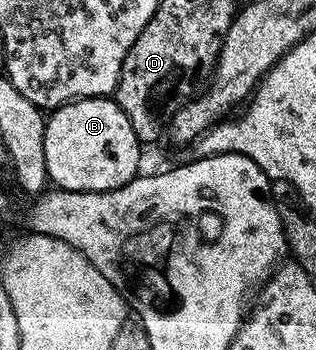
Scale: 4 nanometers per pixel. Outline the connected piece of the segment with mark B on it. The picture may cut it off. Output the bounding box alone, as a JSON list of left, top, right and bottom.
[45,97,142,191]

